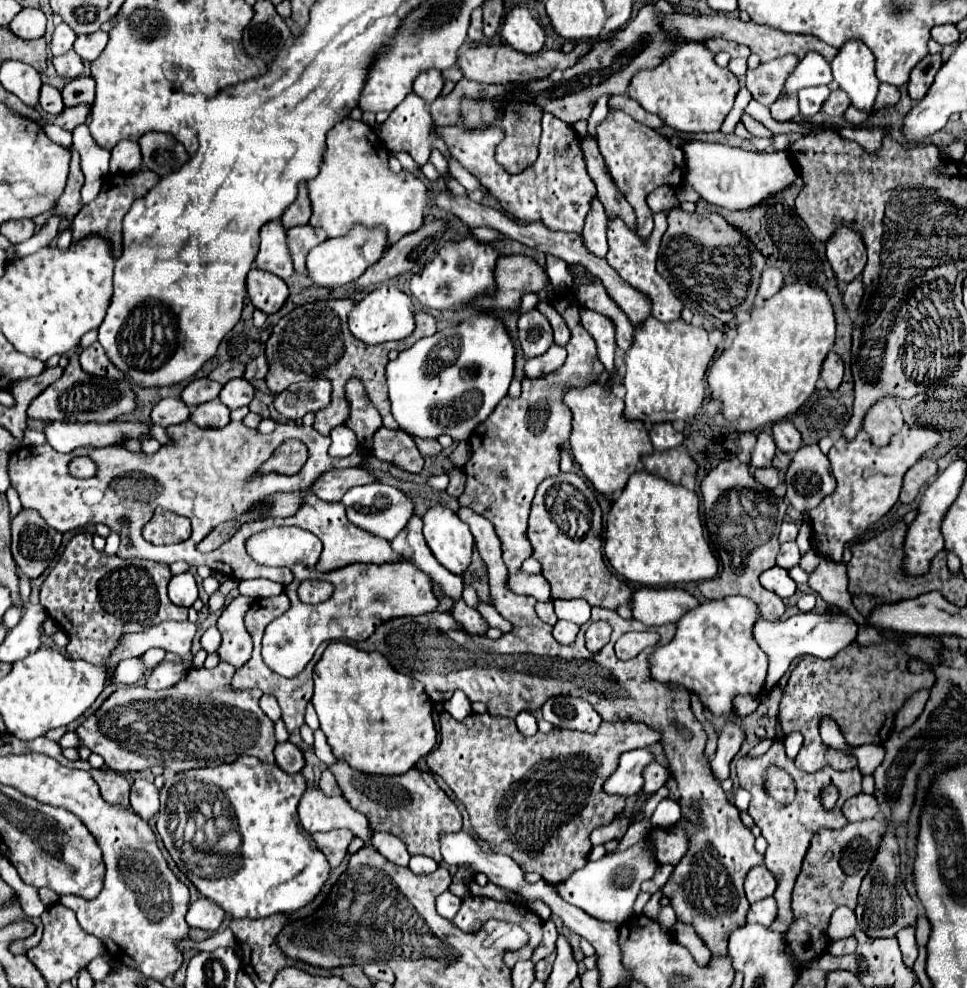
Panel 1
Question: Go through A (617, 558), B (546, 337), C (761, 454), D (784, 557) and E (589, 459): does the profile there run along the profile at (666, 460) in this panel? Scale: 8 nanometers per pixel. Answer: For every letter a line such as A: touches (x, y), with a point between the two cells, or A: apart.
A: touches (659, 477)
B: apart
C: apart
D: apart
E: touches (644, 456)

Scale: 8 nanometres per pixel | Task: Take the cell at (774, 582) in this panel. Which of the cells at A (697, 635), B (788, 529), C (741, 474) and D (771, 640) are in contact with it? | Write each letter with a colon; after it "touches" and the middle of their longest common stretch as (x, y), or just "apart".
A: apart
B: apart
C: touches (766, 586)
D: apart

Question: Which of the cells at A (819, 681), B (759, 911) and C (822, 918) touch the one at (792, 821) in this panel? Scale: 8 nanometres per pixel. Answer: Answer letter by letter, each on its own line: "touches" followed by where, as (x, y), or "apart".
A: touches (822, 767)
B: touches (777, 910)
C: touches (801, 867)

